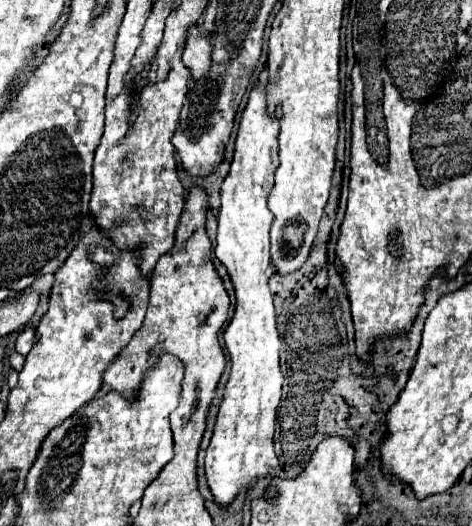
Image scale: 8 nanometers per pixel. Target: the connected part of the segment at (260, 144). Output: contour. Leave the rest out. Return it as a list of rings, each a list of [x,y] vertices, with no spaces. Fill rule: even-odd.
[[[256,83],[242,113],[230,173],[220,189],[222,205],[218,217],[218,243],[214,249],[236,291],[236,309],[222,335],[226,351],[230,353],[232,369],[214,435],[206,451],[206,479],[220,507],[228,507],[242,489],[250,489],[254,481],[272,475],[278,467],[272,437],[282,389],[282,371],[278,361],[282,341],[276,329],[272,295],[268,291],[270,225],[274,215],[266,203],[272,191],[274,171],[278,169],[278,127],[278,111],[276,117],[268,117],[266,87]]]

